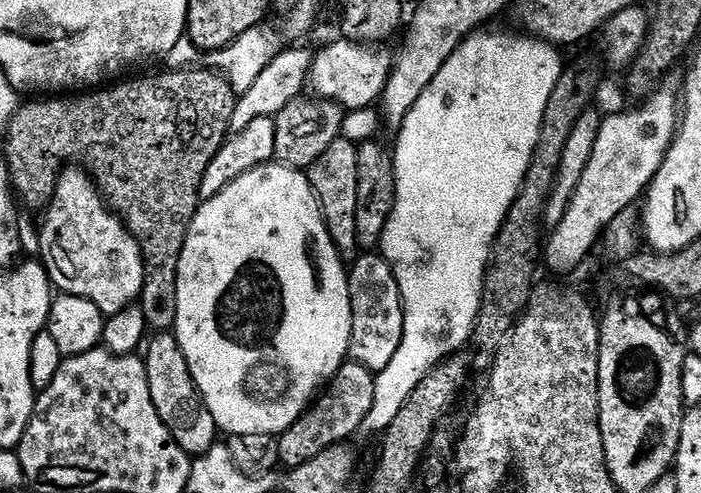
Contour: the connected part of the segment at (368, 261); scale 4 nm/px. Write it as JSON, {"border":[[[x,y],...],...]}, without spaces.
{"border":[[[360,256],[347,269],[348,298],[352,321],[350,322],[350,342],[347,359],[353,364],[361,364],[372,373],[390,366],[398,346],[402,346],[404,333],[404,303],[400,297],[398,284],[383,256]]]}

